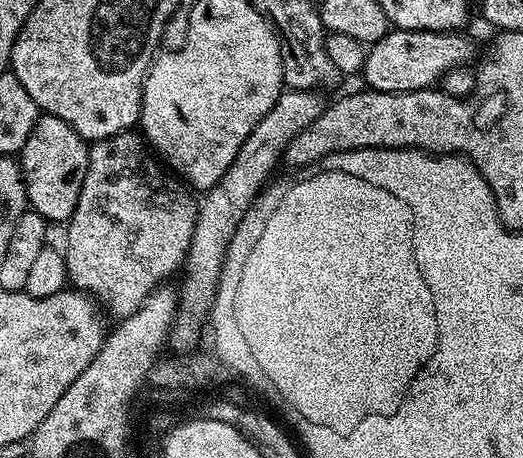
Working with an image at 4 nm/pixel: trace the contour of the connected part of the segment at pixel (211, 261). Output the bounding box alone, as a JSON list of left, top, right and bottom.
[168,91,327,353]

